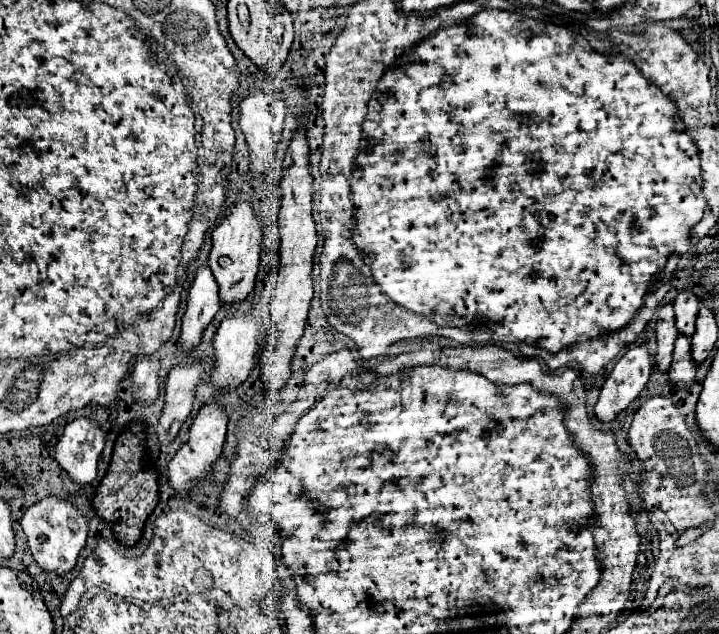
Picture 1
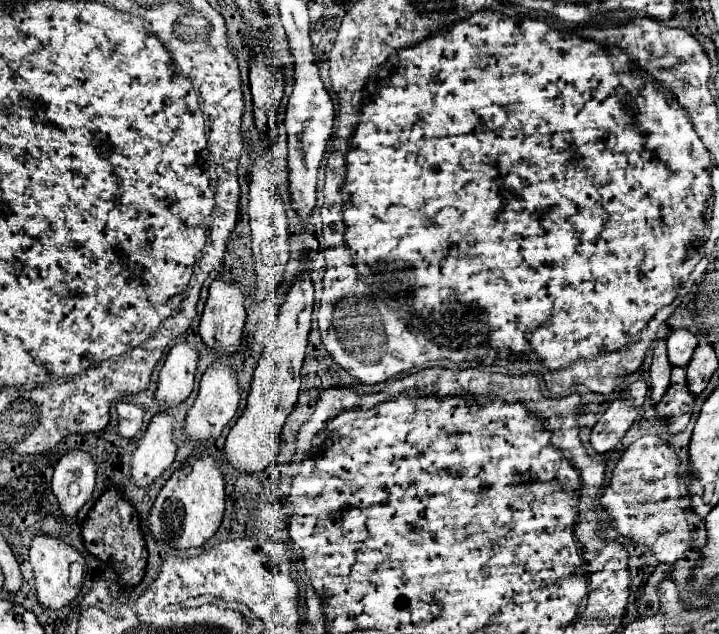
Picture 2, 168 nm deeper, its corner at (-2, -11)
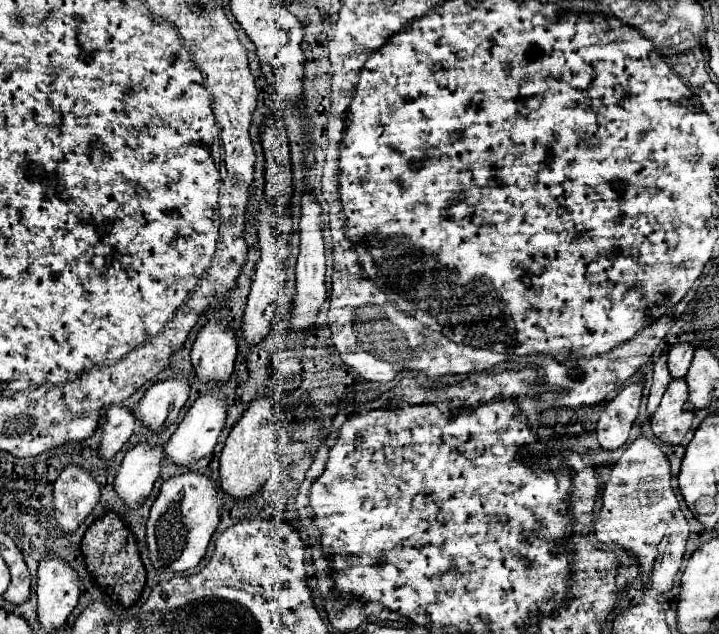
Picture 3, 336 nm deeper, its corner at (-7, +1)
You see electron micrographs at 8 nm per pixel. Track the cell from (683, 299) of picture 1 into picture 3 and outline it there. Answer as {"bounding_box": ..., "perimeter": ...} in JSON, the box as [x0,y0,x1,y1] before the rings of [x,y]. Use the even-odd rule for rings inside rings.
{"bounding_box":[668,342,694,378],"perimeter":[[[678,342],[668,350],[668,368],[672,378],[684,378],[694,356],[694,346],[688,342]]]}

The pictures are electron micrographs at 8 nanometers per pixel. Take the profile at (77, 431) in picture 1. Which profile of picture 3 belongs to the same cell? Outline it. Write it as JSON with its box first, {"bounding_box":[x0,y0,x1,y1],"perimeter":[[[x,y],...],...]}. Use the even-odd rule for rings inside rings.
{"bounding_box":[54,464,100,532],"perimeter":[[[66,464],[54,482],[54,514],[64,532],[74,532],[100,498],[100,486],[80,464]]]}

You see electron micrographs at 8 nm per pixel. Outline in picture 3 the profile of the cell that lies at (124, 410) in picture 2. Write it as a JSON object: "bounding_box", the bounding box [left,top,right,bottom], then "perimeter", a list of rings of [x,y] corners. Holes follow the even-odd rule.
{"bounding_box":[100,406,136,458],"perimeter":[[[110,406],[106,412],[106,424],[102,432],[100,452],[104,458],[112,458],[132,436],[136,428],[136,418],[130,410],[120,406]]]}

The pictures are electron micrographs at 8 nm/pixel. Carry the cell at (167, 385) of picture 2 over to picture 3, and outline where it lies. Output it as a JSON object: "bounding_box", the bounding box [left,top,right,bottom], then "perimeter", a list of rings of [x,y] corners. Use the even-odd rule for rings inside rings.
{"bounding_box":[134,372,190,432],"perimeter":[[[180,372],[178,378],[162,380],[146,390],[140,404],[134,408],[138,422],[148,426],[154,432],[162,432],[166,426],[174,424],[182,406],[190,396],[188,372]]]}

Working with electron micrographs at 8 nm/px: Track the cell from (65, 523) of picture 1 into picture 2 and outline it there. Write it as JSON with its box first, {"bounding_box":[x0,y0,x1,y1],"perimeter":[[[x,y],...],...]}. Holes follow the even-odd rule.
{"bounding_box":[29,536,87,610],"perimeter":[[[37,536],[33,538],[31,548],[29,548],[29,560],[33,566],[35,592],[37,592],[37,600],[41,606],[49,610],[61,610],[79,596],[83,578],[87,572],[87,564],[85,564],[85,558],[75,548],[49,536]]]}

